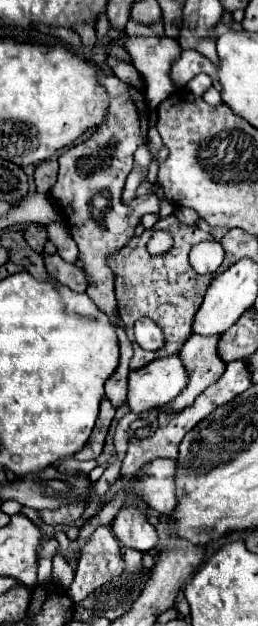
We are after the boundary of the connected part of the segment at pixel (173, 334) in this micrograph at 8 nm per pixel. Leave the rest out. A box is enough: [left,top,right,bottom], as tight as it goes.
[108,215,214,369]

